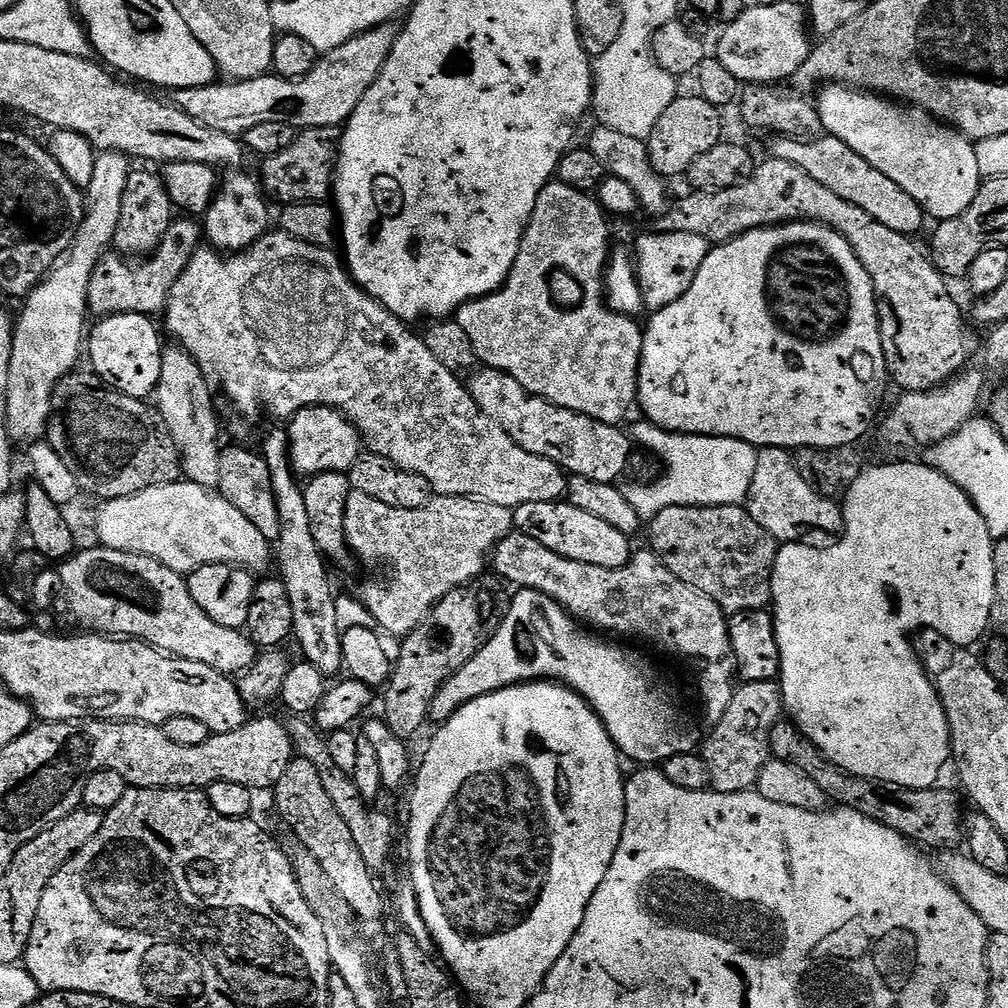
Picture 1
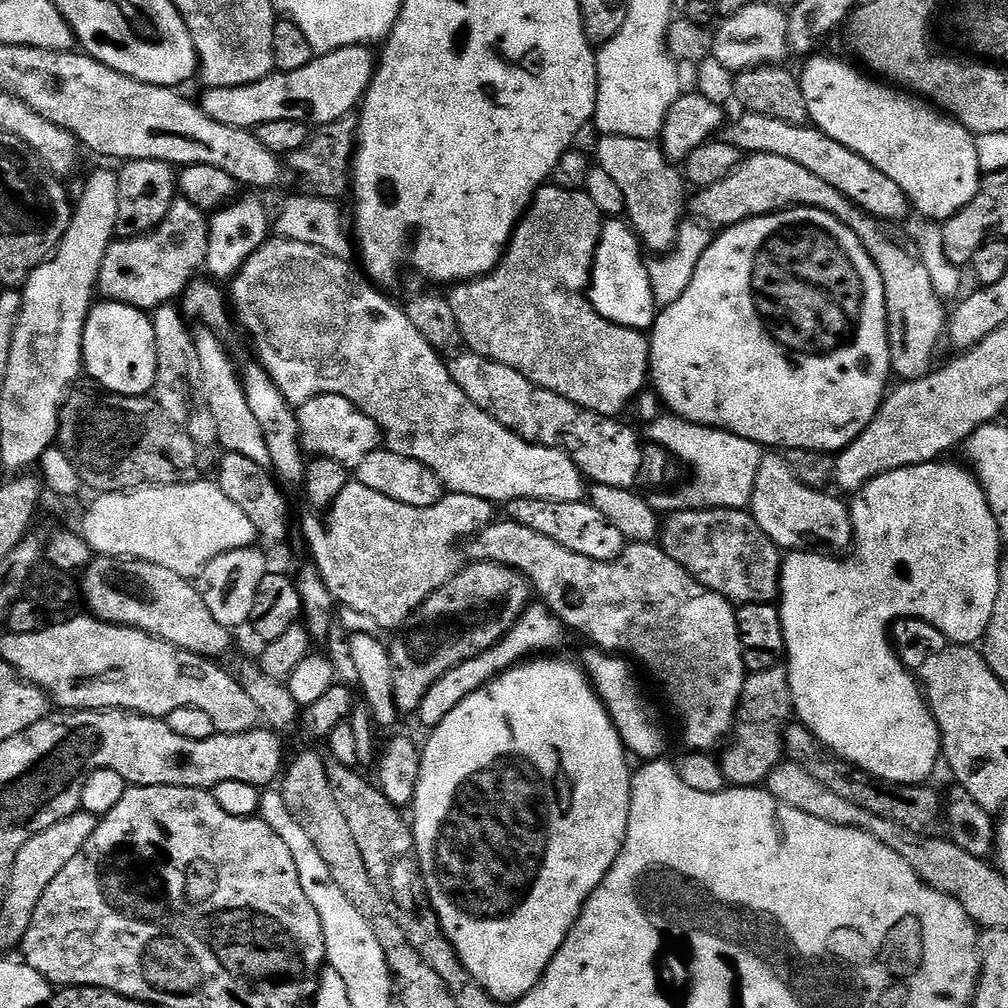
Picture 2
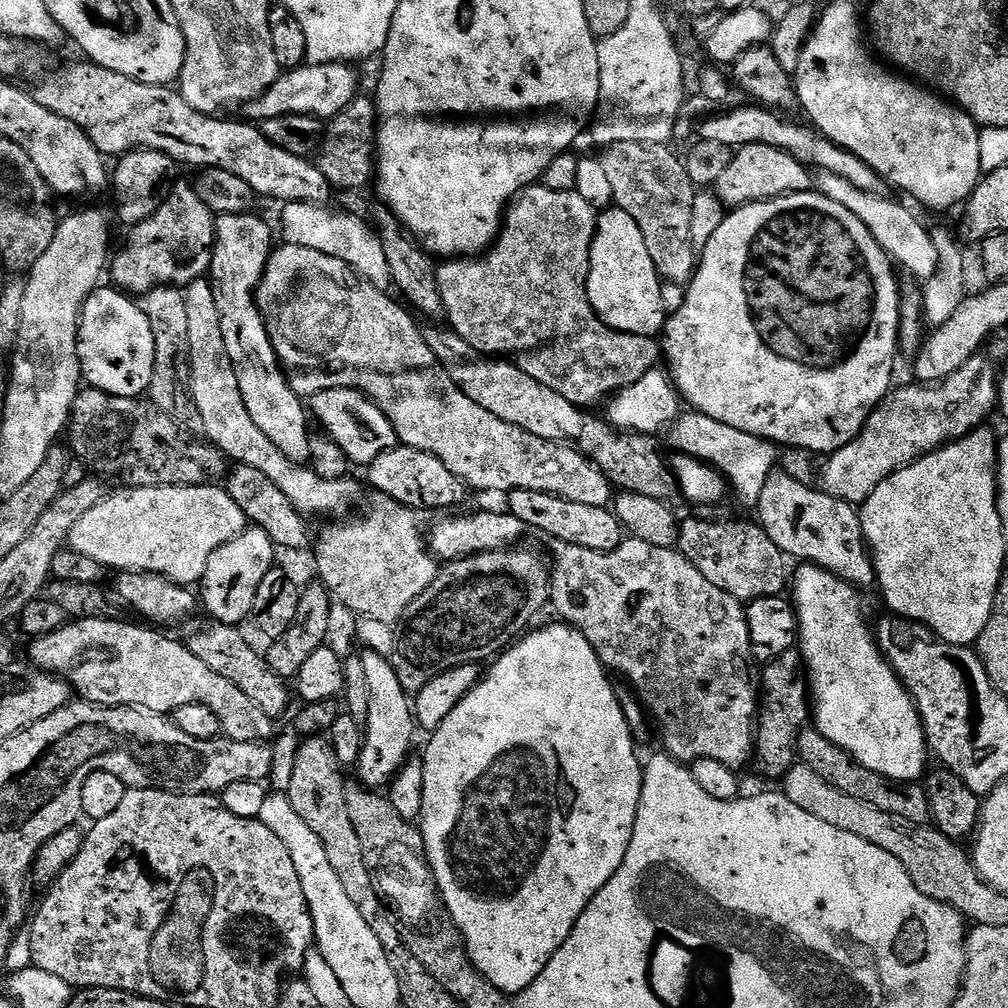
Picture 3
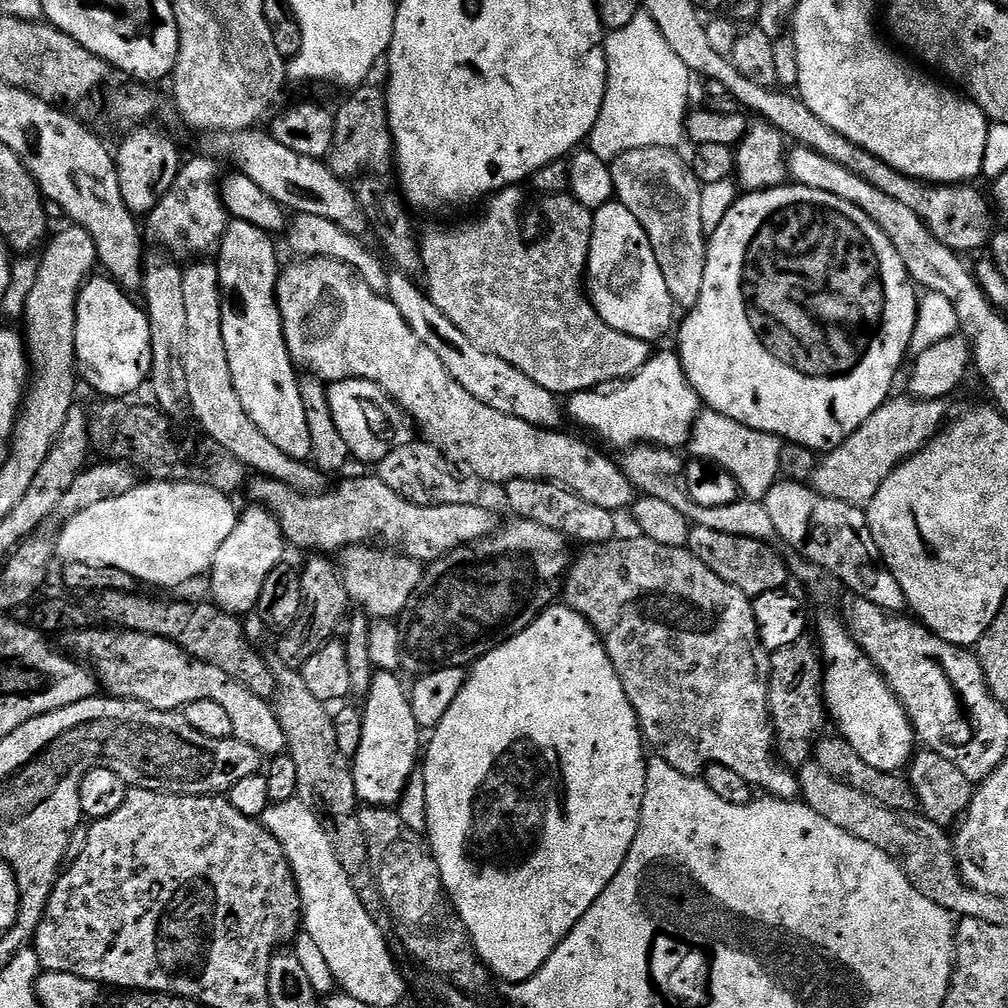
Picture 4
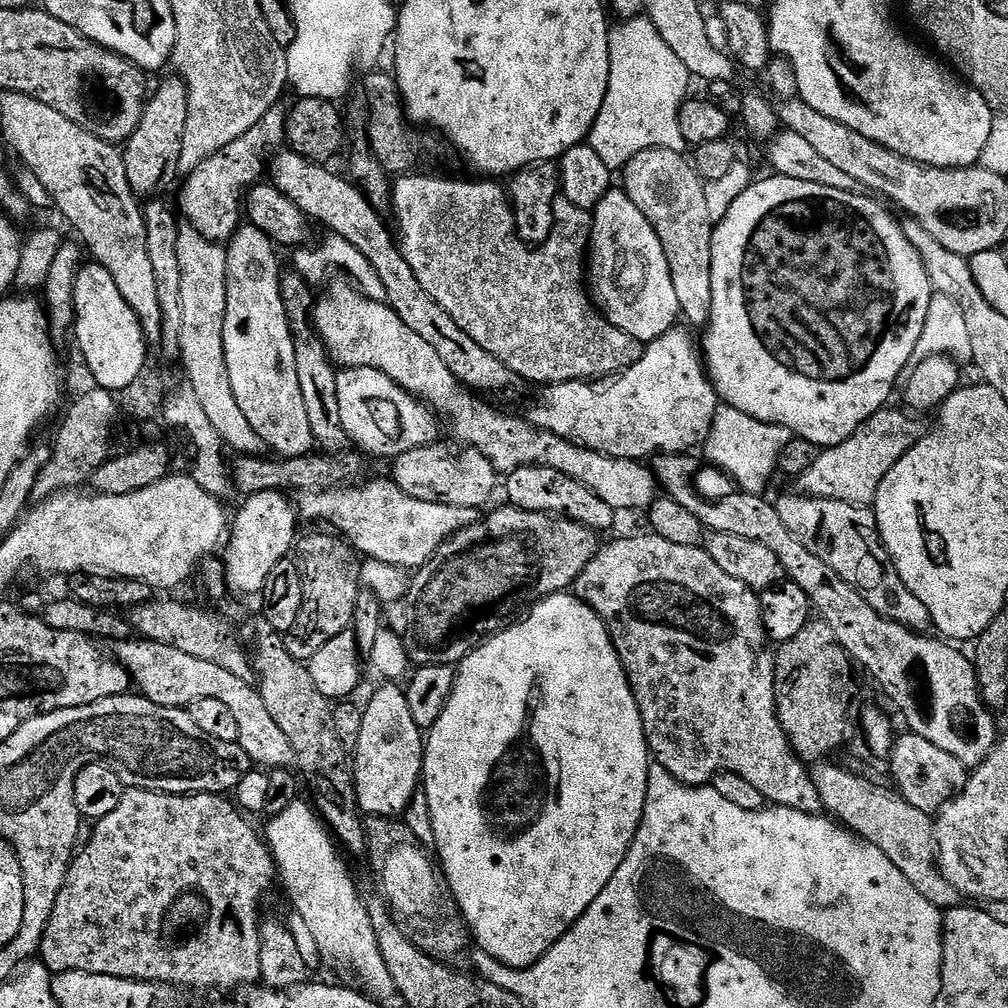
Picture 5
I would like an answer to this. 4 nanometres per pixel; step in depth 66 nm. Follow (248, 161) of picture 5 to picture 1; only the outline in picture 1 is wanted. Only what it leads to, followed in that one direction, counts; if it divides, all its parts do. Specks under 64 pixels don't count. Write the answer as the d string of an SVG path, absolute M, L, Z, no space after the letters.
M180 218L173 219L172 225L166 230L166 234L162 238L159 248L155 252L151 253L147 258L132 258L115 251L109 250L104 253L103 256L98 258L98 266L94 266L94 274L90 274L90 284L88 286L88 311L93 317L103 318L106 316L117 316L118 314L142 314L143 316L155 317L157 314L163 313L164 309L168 305L168 295L170 290L174 286L174 282L178 280L182 274L182 270L186 270L186 266L190 262L190 258L196 253L197 248L201 247L202 244L202 228L195 219L184 218L188 220L180 220Z

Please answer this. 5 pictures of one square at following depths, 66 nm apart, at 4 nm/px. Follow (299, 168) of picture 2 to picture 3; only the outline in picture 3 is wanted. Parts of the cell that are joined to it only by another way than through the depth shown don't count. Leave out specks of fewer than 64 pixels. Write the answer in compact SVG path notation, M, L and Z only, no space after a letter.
M357 95L344 112L339 112L333 120L327 121L324 141L320 143L318 163L322 174L332 183L333 189L356 192L373 183L378 163L376 151L378 117L376 101L371 95Z

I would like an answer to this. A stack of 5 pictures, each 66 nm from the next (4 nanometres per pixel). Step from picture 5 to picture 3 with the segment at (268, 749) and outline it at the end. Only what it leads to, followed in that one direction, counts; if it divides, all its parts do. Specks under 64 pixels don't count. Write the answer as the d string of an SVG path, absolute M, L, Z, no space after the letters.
M103 616L93 620L73 619L66 622L54 634L35 637L26 648L27 659L44 672L50 672L61 680L68 681L73 693L81 701L89 704L100 704L104 708L149 708L155 712L175 714L178 706L201 704L210 706L220 719L223 735L229 740L238 742L268 742L277 735L278 724L270 718L251 698L246 698L234 682L222 678L222 674L214 674L202 658L194 658L187 643L171 640L163 636L163 631L152 626L127 624L127 619L106 620Z

